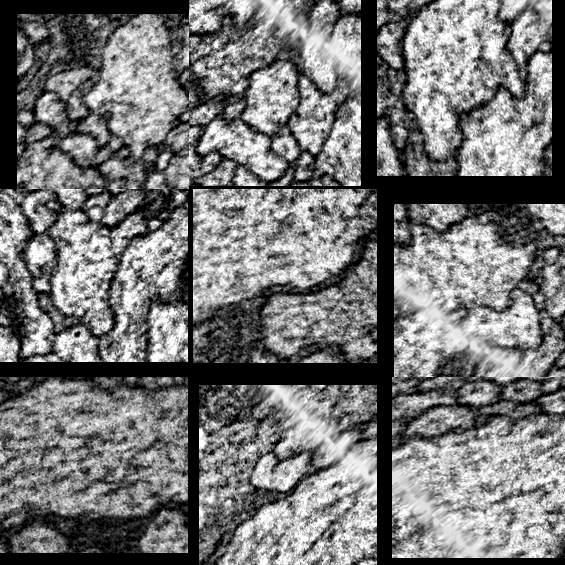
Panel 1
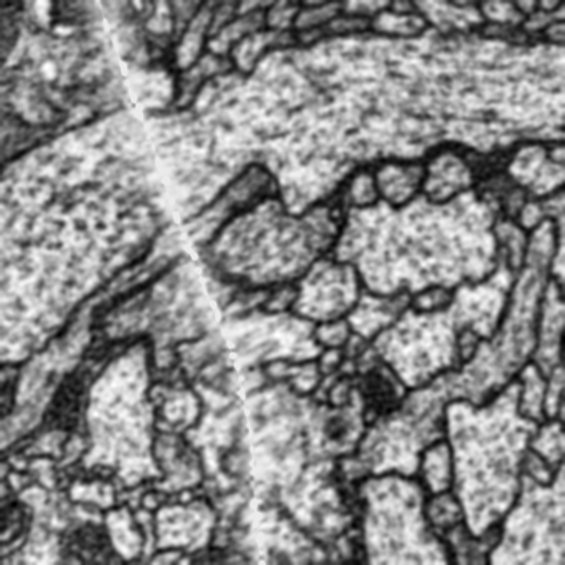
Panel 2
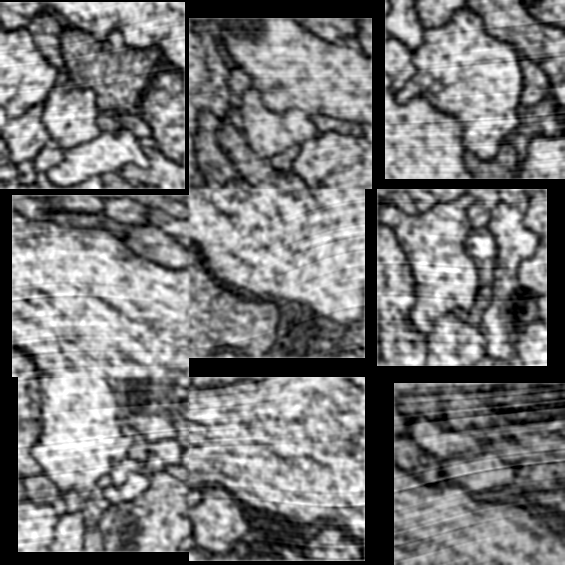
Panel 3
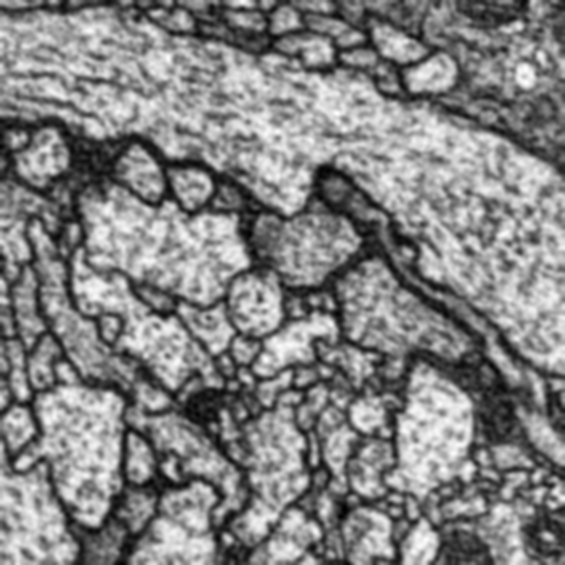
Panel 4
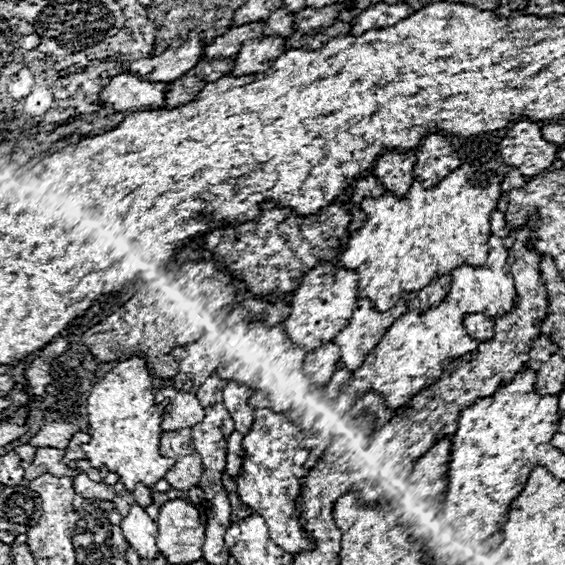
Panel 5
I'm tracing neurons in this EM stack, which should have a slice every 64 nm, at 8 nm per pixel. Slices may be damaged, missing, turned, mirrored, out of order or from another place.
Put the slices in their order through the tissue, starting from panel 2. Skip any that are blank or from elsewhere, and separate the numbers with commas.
2, 4, 5, 3, 1

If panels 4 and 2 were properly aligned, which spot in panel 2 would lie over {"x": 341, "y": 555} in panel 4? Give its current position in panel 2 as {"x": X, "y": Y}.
{"x": 212, "y": 547}

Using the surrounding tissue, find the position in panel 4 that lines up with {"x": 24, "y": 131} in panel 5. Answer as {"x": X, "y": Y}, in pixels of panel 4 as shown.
{"x": 537, "y": 108}

